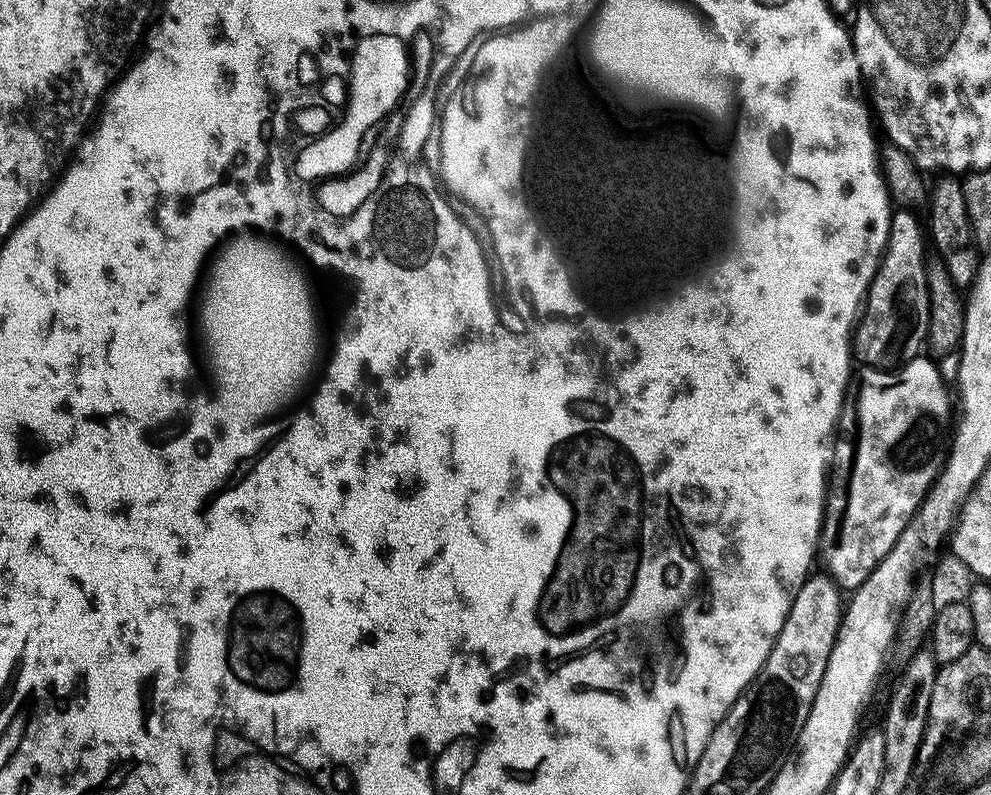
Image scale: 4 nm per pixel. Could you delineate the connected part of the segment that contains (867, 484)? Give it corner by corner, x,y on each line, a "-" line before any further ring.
915,356
895,370
868,368
860,376
860,397
856,400
856,420
860,429
856,432
856,457
852,460
852,477
848,480
848,501
844,504
840,533
828,548
827,571
841,589
854,590
875,570
878,562
886,558
948,459
954,400
948,397
943,374
926,356

